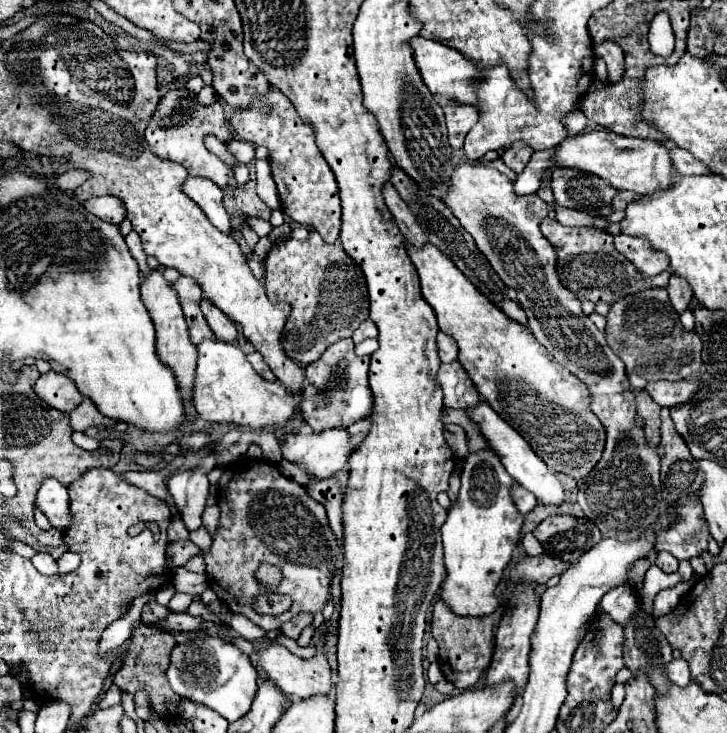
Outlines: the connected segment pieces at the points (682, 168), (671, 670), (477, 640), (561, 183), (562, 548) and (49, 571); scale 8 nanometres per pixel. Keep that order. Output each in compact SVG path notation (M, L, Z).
M671 149L671 159L679 175L711 175L711 171L701 163L699 159L693 159L693 155L685 149Z
M673 659L673 663L667 665L665 671L667 671L671 683L675 683L677 687L687 687L689 681L691 681L689 667L687 667L687 663L683 659Z
M441 599L433 607L431 633L439 643L439 667L447 681L457 689L469 689L477 683L483 669L489 665L493 655L493 625L501 619L501 607L489 617L459 617Z
M555 169L551 175L551 189L555 203L561 207L585 211L593 217L607 217L613 213L617 189L587 171Z
M573 515L547 517L533 533L551 557L559 557L567 563L575 563L601 541L601 533L595 523Z
M47 553L35 555L35 557L31 559L31 563L33 563L33 565L35 565L35 569L37 569L37 571L41 571L43 575L57 575L57 573L59 573L57 561L55 561L51 555L47 555Z

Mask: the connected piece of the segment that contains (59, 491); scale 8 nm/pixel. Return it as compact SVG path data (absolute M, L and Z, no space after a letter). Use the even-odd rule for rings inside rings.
M45 479L37 493L37 507L47 515L51 525L59 531L67 531L71 525L67 487L57 479Z

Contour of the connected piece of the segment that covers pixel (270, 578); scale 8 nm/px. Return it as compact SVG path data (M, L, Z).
M261 565L259 571L257 571L257 579L259 579L259 583L263 587L273 589L273 587L277 587L277 583L281 579L281 571L277 567L273 567L273 565Z

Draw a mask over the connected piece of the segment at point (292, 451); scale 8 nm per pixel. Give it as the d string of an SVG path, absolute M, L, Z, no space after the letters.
M347 429L323 433L287 433L281 443L283 459L301 465L317 479L333 477L341 471L353 449L349 447Z

